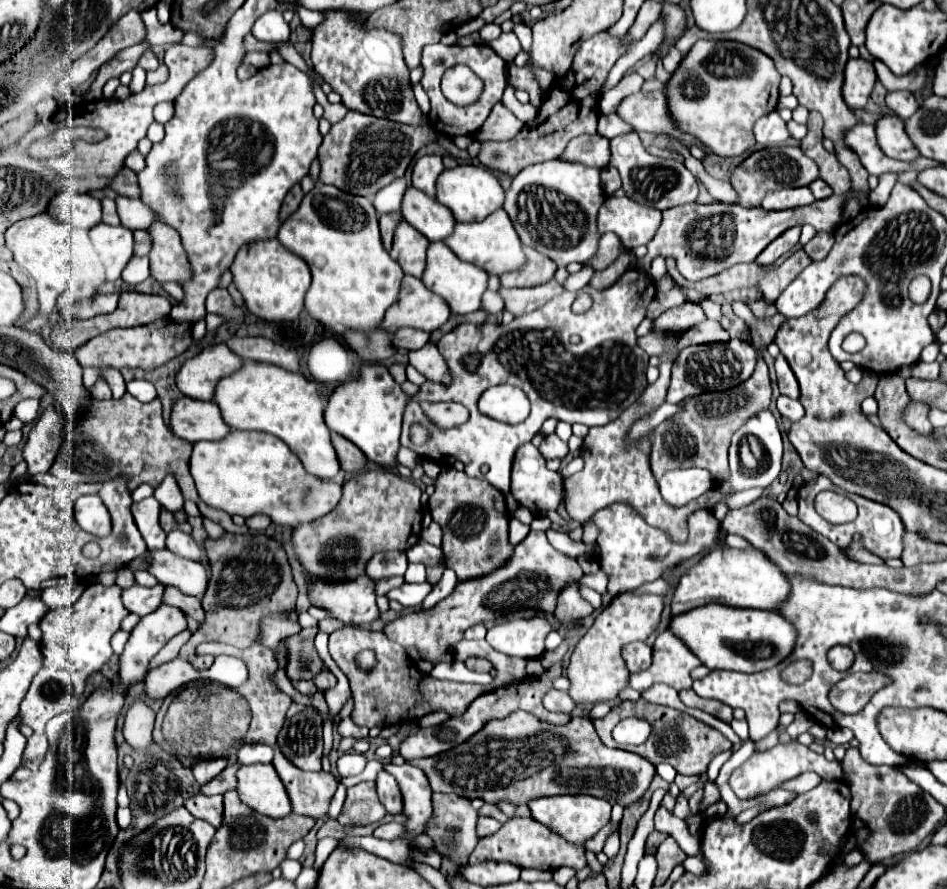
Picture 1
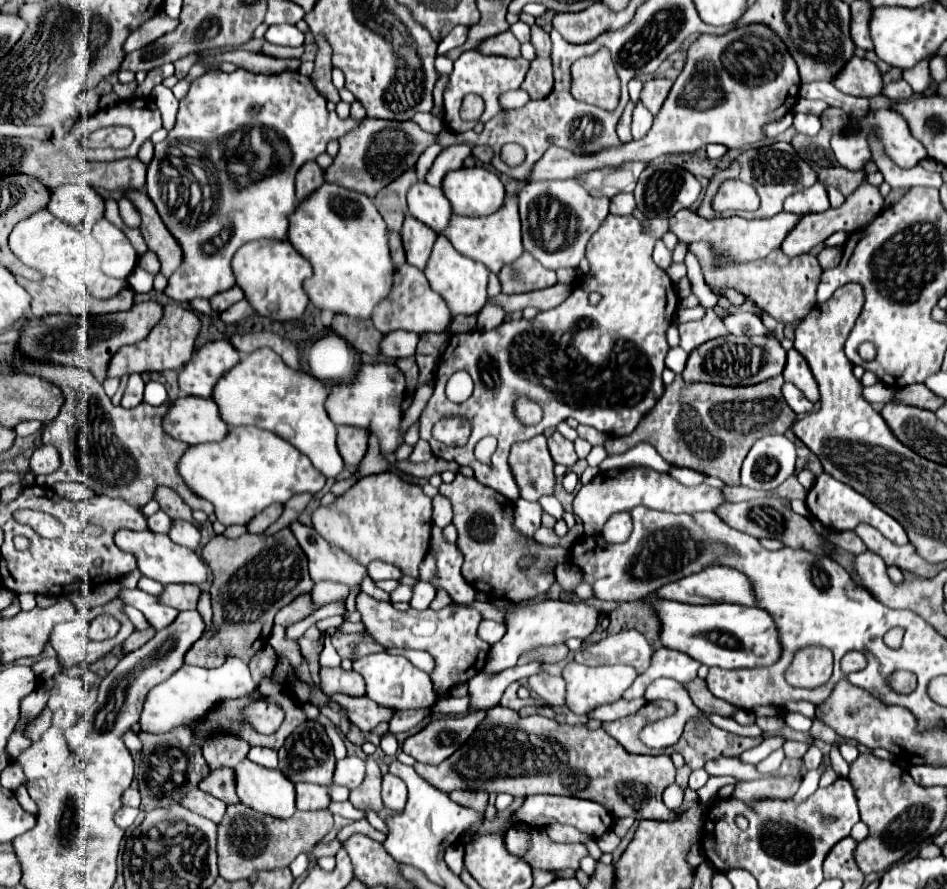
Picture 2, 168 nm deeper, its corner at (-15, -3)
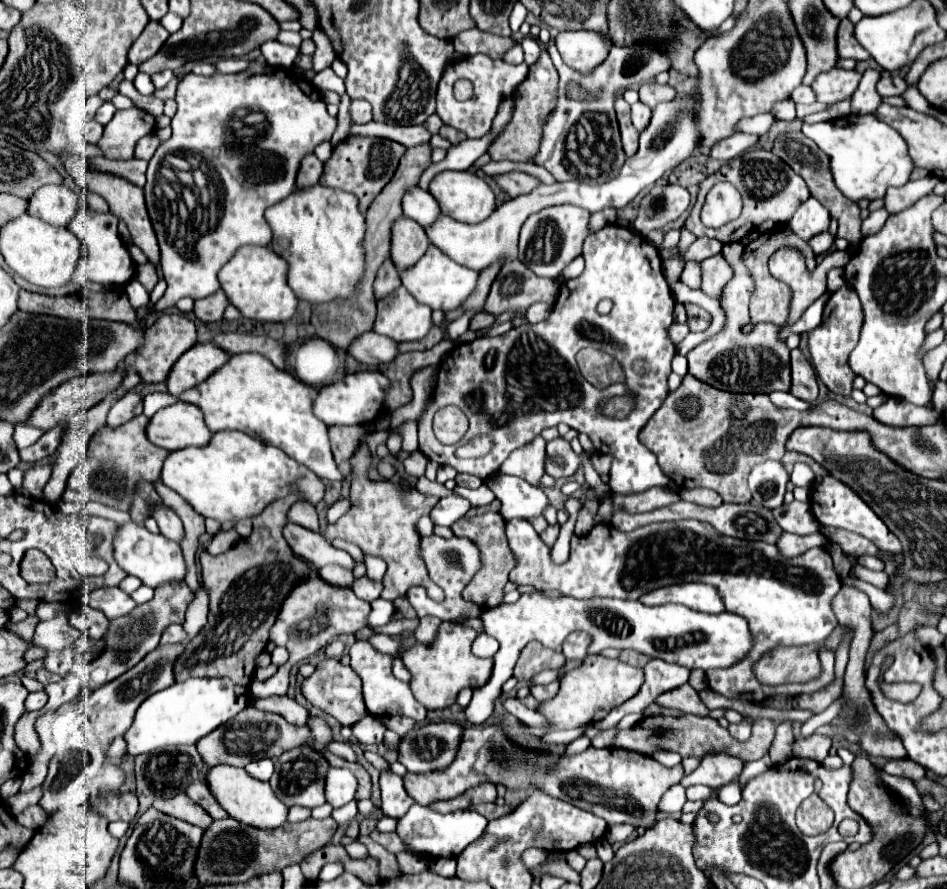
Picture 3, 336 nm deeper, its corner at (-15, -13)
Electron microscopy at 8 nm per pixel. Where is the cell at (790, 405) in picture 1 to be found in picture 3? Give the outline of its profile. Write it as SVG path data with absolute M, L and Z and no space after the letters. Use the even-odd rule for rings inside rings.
M772 392L772 394L770 394L770 400L772 400L776 406L780 406L780 408L792 408L792 410L802 410L802 412L810 408L808 402L792 396L790 392Z

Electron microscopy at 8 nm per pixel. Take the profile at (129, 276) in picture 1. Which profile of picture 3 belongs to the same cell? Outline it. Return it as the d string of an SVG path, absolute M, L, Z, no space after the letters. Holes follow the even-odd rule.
M130 280L130 282L126 284L126 294L128 294L130 304L132 304L134 308L148 306L148 302L150 302L150 296L148 296L146 288L144 288L138 280Z

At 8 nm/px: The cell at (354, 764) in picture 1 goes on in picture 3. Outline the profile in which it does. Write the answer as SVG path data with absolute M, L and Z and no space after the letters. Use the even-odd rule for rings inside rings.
M330 768L326 776L326 802L334 808L340 808L354 800L358 788L356 776L348 768Z

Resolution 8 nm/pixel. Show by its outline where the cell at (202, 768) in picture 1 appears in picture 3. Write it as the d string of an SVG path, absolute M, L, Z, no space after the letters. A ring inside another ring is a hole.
M248 706L244 712L236 714L232 720L218 726L216 732L208 734L204 740L198 740L196 748L208 766L230 764L230 766L244 768L248 762L252 762L260 756L276 758L276 756L280 756L280 752L286 752L288 748L308 744L312 740L312 734L308 730L310 730L308 724L296 726L296 724L290 724L284 716L280 716L276 712L264 712L254 706ZM262 748L264 748L264 752L262 752Z

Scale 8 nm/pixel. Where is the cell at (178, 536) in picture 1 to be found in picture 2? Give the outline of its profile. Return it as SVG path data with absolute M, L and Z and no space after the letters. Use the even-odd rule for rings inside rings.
M172 520L172 532L168 532L168 536L172 542L186 546L190 550L196 550L200 542L200 530L186 520Z

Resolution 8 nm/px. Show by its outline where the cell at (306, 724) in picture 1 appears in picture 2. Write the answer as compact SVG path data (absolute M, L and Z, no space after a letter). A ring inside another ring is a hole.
M306 720L302 722L284 742L284 746L278 750L280 758L280 772L290 778L290 782L312 782L320 786L330 786L332 784L332 774L334 774L334 750L332 742L324 732L324 726L320 722Z

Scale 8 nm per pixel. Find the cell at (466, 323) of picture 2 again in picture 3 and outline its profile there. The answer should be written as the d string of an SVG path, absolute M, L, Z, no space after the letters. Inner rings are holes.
M480 312L480 314L476 314L476 316L472 318L470 330L472 330L472 332L478 332L478 330L482 330L482 328L492 326L494 322L496 322L496 316L494 316L494 314L490 314L490 312Z

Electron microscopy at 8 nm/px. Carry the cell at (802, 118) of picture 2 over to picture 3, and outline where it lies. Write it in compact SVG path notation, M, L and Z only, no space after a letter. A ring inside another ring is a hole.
M848 114L846 118L804 124L802 134L812 138L822 148L822 152L830 156L834 182L840 188L840 192L852 200L882 198L886 188L904 186L914 170L914 162L908 154L904 138L894 128L880 122L874 114Z

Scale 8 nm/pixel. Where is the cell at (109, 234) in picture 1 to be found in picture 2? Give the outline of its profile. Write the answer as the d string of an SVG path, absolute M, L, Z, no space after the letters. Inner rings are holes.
M100 218L94 224L92 232L104 248L102 272L112 278L128 278L128 274L132 274L132 270L136 268L138 254L132 248L130 240L124 236L124 232L106 218Z

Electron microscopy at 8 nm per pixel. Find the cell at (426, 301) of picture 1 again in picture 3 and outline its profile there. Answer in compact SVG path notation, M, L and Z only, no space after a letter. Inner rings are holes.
M404 286L378 300L374 332L396 342L422 340L432 328L432 308L420 304Z

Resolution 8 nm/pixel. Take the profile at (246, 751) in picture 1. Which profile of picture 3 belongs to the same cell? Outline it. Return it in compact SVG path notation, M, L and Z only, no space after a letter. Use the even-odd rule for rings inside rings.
M262 758L262 760L256 760L256 762L248 764L246 772L250 776L256 776L258 780L270 780L270 776L274 772L274 764L272 764L270 758Z

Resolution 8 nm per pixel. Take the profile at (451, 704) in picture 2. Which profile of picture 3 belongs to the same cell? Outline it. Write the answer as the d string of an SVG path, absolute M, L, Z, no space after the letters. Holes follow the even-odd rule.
M532 592L532 594L522 594L518 602L514 604L502 604L496 608L488 608L482 614L484 620L484 630L486 634L494 636L500 642L500 650L498 654L494 654L494 668L492 668L492 676L490 680L482 686L476 688L472 694L470 704L464 708L466 720L470 724L484 724L492 712L494 712L494 704L502 694L502 684L512 676L516 658L520 654L520 650L532 642L538 640L542 642L546 648L552 648L556 652L562 650L562 642L564 638L578 630L578 628L586 628L588 634L592 634L592 644L588 648L588 654L600 654L604 648L634 648L638 652L648 654L650 658L660 658L678 666L686 666L686 668L700 668L700 670L712 670L712 668L730 668L732 664L744 660L748 656L748 652L752 650L754 644L754 636L750 632L748 620L744 620L738 614L732 612L722 612L722 614L700 614L696 610L690 610L686 606L678 606L678 604L666 604L666 606L644 606L642 602L630 602L630 600L576 600L576 598L546 598L540 592Z

